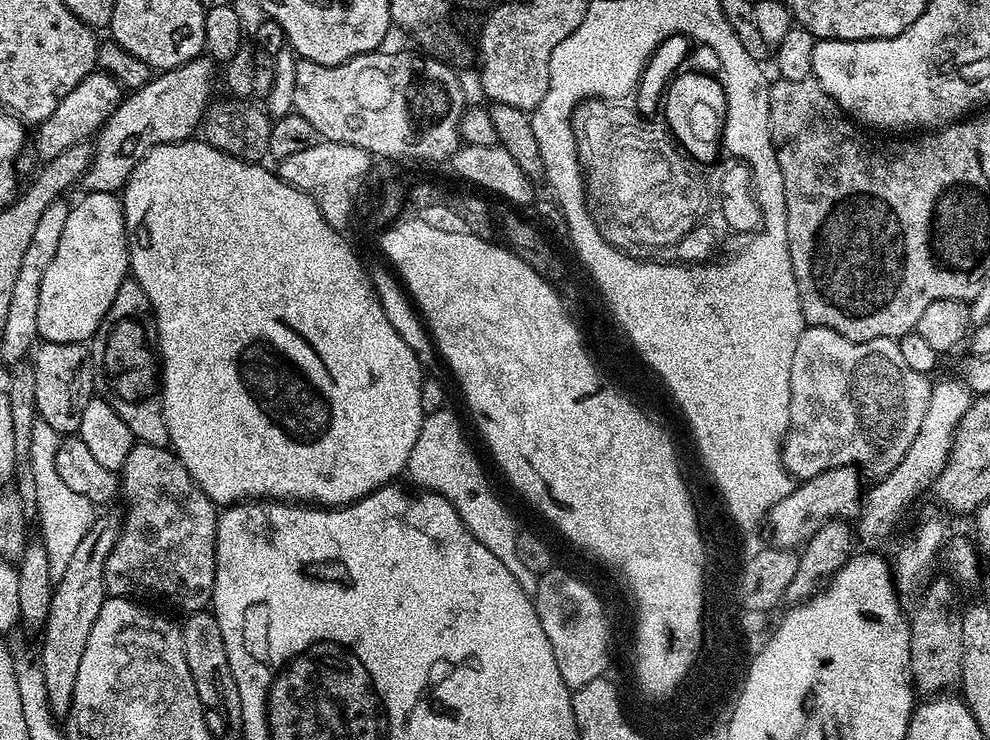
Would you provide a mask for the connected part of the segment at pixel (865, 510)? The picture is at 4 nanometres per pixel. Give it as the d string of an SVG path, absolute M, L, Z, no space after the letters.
M963 379L936 380L932 386L932 397L928 403L926 415L922 417L922 426L918 426L918 434L906 450L906 458L890 475L877 479L872 489L862 496L862 507L858 513L858 540L865 544L865 549L872 550L892 532L892 527L899 520L904 510L911 506L916 496L926 492L938 478L948 461L952 449L952 438L956 428L962 422L966 410L974 399L973 393L964 385Z

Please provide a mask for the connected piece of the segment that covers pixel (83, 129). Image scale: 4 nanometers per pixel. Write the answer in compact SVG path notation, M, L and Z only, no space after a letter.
M94 70L86 78L82 78L82 82L78 82L78 86L74 86L74 90L70 90L70 94L62 98L62 102L58 102L54 114L50 114L50 118L41 120L35 129L38 161L45 162L58 158L62 150L74 146L80 140L95 137L110 118L110 114L114 114L121 99L122 89L110 73Z

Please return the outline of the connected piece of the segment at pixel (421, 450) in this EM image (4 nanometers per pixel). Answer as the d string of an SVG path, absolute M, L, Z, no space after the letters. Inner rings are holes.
M441 410L425 415L418 430L418 442L414 442L414 450L410 450L407 475L412 475L413 482L421 484L421 489L436 492L442 498L446 498L446 502L450 502L450 506L458 510L470 534L474 534L474 538L478 538L478 542L482 542L486 550L497 554L515 553L518 525L504 509L503 502L492 493L492 488L488 485L488 476L484 473L475 450L468 445L459 418L448 411Z

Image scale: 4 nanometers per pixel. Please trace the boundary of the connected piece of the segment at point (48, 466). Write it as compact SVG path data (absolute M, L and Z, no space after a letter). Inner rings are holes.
M36 419L31 431L31 470L36 483L37 521L40 520L40 541L46 548L50 564L50 576L57 582L73 557L74 549L82 541L94 519L92 502L74 492L58 475L56 456L60 445L61 435L46 421Z

